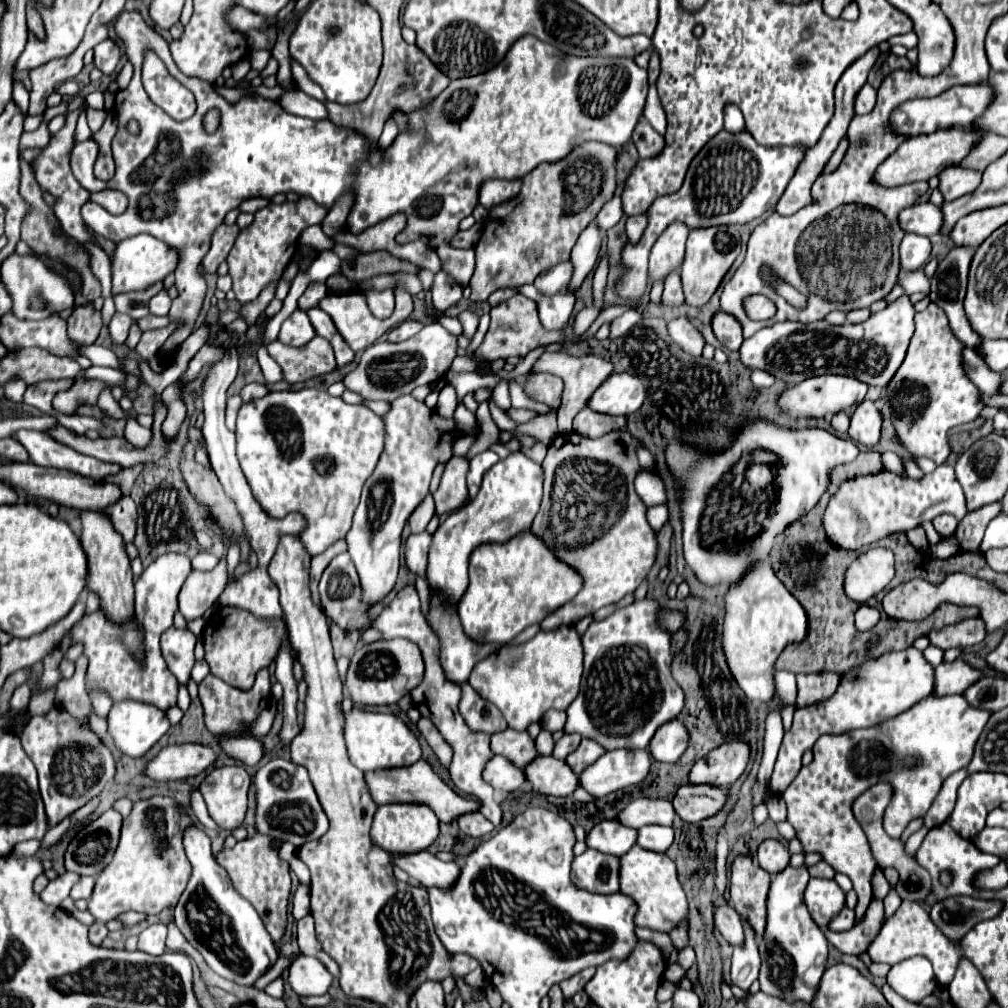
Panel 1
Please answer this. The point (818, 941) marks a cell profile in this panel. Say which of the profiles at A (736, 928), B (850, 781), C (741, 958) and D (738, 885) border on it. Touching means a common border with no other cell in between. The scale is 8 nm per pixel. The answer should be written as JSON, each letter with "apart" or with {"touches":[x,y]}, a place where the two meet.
{"A":"apart","B":{"touches":[816,853]},"C":{"touches":[760,959]},"D":{"touches":[766,907]}}

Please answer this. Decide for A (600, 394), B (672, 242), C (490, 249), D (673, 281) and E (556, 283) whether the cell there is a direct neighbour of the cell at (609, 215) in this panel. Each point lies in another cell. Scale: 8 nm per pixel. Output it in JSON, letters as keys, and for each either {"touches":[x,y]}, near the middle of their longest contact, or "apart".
{"A":"apart","B":"apart","C":{"touches":[601,207]},"D":"apart","E":"apart"}

